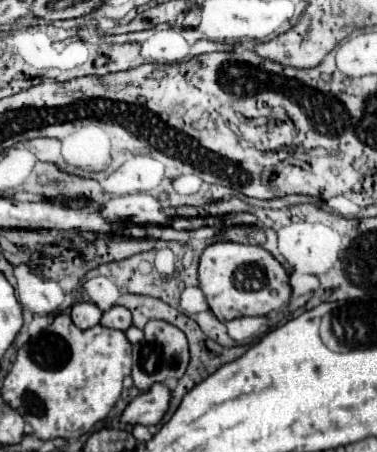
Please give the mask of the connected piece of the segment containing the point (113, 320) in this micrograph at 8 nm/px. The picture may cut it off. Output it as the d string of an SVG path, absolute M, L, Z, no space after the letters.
M115 305L103 313L101 325L111 327L111 329L119 329L119 331L127 331L131 327L131 313L129 313L129 309Z

